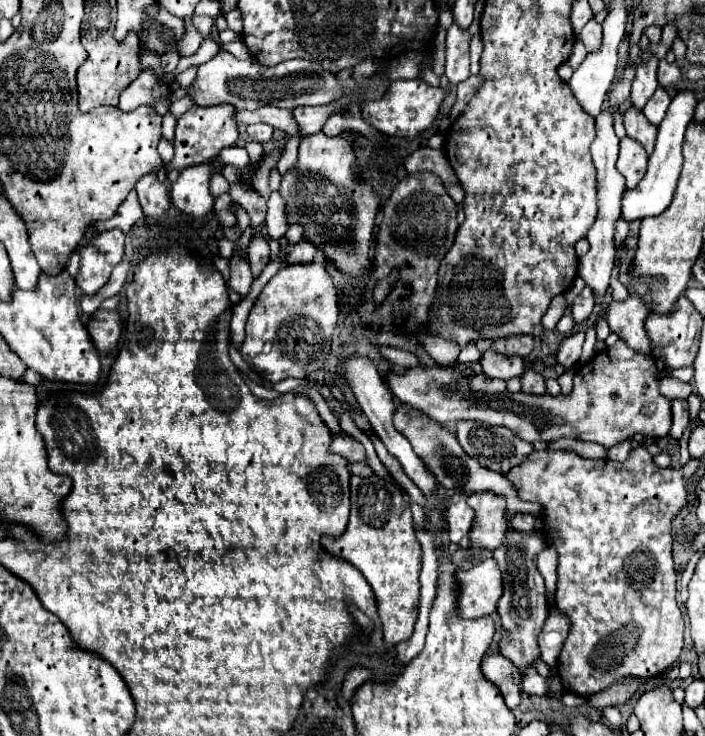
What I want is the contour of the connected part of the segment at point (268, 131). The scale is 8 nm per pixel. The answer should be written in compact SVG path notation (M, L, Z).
M250 124L248 126L248 136L250 140L256 140L256 142L270 142L272 140L272 128L268 124Z

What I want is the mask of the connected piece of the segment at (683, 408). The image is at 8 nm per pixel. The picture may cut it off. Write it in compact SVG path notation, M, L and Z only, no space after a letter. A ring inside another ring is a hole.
M674 400L672 402L672 428L670 428L670 436L672 438L680 438L682 432L688 426L688 402L686 400Z

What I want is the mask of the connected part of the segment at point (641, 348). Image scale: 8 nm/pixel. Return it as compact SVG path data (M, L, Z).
M628 296L626 300L618 302L614 298L608 298L604 316L608 320L608 326L622 338L630 348L638 352L650 352L648 338L644 330L644 320L648 314L648 306L640 296Z

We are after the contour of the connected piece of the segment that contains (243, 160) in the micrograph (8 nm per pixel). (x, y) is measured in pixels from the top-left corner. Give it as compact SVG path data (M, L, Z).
M228 146L226 150L222 150L220 154L220 160L222 164L248 164L250 158L248 158L248 152L244 146Z

